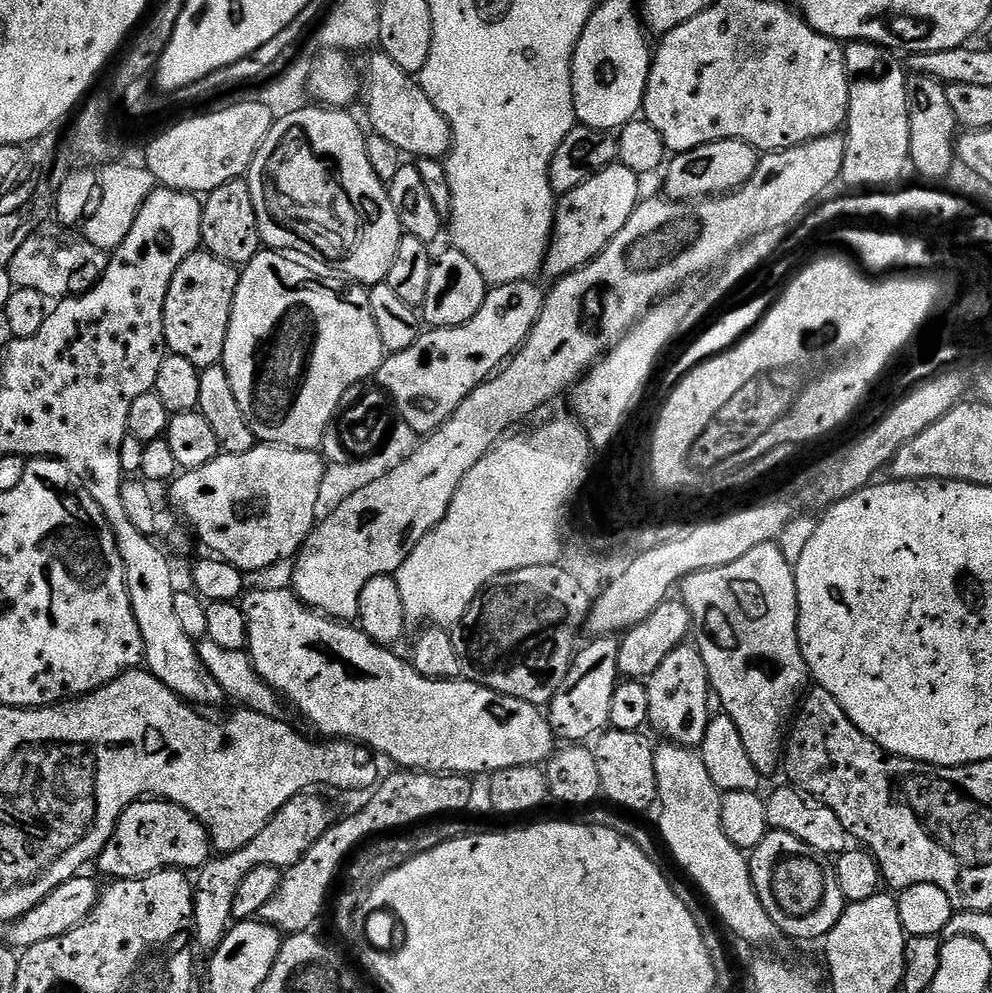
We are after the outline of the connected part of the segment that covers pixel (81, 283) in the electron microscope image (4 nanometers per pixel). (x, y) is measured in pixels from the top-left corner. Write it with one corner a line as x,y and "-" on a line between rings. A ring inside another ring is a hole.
45,222
18,246
18,250
6,265
16,288
29,288
41,293
52,302
67,296
81,296
100,281
108,265
109,253
94,246
79,231
55,222

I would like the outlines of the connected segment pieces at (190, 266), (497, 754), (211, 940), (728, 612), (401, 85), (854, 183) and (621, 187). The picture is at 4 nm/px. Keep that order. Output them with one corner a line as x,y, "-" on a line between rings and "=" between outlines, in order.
207,250
194,251
185,258
170,282
170,290
166,294
164,307
164,343
171,355
188,359
199,370
223,361
228,323
239,281
240,272
237,265
227,264
225,260
218,259
=
260,588
243,597
248,623
246,651
257,674
300,711
301,718
317,732
317,737
366,744
381,757
389,756
404,770
445,774
491,774
518,766
540,766
556,751
558,737
537,705
495,692
467,678
431,680
418,674
405,657
403,660
385,645
376,644
359,627
309,608
295,592
284,588
=
316,794
290,798
290,802
286,802
286,806
282,806
282,810
278,810
278,814
274,814
274,818
270,818
270,822
266,822
263,830
251,842
246,842
246,846
242,846
242,850
217,855
215,858
209,859
208,863
195,873
192,893
192,927
194,944
199,951
201,948
205,954
215,952
222,942
222,938
228,933
232,903
238,894
238,886
242,886
242,878
246,874
250,874
250,870
258,870
258,866
274,866
281,870
294,866
306,854
306,850
310,850
310,846
314,846
314,842
318,842
318,838
322,838
322,834
326,834
326,830
330,830
330,826
336,823
338,813
332,809
331,802
324,796
312,795
=
779,543
760,544
736,562
684,577
678,592
692,615
694,644
706,662
711,690
722,698
723,715
738,726
746,754
761,777
779,773
786,725
797,707
800,687
809,679
798,638
793,561
784,557
=
373,52
368,65
362,68
362,104
364,100
368,107
371,131
386,138
386,142
394,142
394,146
398,146
405,157
420,160
440,160
447,157
452,145
452,131
444,115
434,106
434,102
430,102
430,98
426,98
419,83
409,73
398,70
398,66
390,62
385,52
=
852,42
844,48
844,61
846,62
846,70
848,71
848,122
846,125
846,139
844,142
844,161
842,162
840,174
843,183
846,182
849,184
849,189
876,190
881,186
892,186
897,183
895,180
898,179
904,171
909,171
912,151
910,150
910,114
908,113
908,76
906,75
905,65
901,63
901,61
900,65
895,58
897,59
889,49
882,48
879,44
=
619,162
612,164
609,168
603,168
600,172
593,172
586,182
582,182
574,190
563,193
559,197
556,206
556,217
552,223
552,237
548,243
548,253
544,259
542,269
543,275
549,276
549,281
560,280
566,274
578,270
582,266
589,264
602,250
606,250
608,243
630,222
630,214
634,214
637,204
642,199
640,193
641,177
634,170
630,170

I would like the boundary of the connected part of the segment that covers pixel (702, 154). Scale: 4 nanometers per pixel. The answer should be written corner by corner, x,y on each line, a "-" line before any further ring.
723,140
698,146
698,150
673,155
671,160
667,165
667,168
669,167
667,199
696,200
700,196
719,196
739,190
754,174
758,152
741,140

